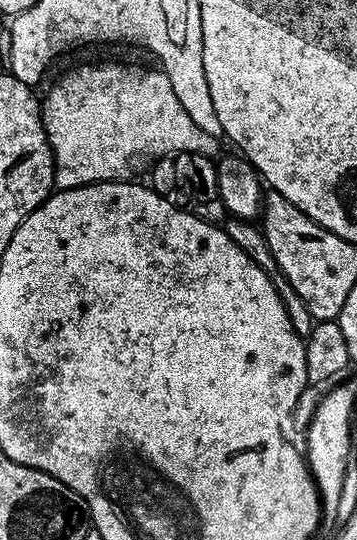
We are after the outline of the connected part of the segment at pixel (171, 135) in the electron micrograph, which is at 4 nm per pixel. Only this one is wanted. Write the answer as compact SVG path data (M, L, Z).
M102 62L99 66L78 66L75 70L70 70L50 91L43 97L40 102L42 111L42 123L44 124L44 132L46 138L50 141L50 150L54 154L54 185L59 190L67 190L68 188L76 188L77 186L87 186L93 182L113 182L121 179L130 170L133 162L138 162L141 158L150 158L149 160L162 160L167 156L175 154L204 154L214 156L219 153L219 139L213 138L208 134L196 128L196 124L192 124L192 120L188 117L188 112L184 112L184 107L180 105L180 100L176 100L176 92L172 92L172 80L168 80L168 76L163 74L161 69L154 70L137 70L134 66L121 66L118 62Z

